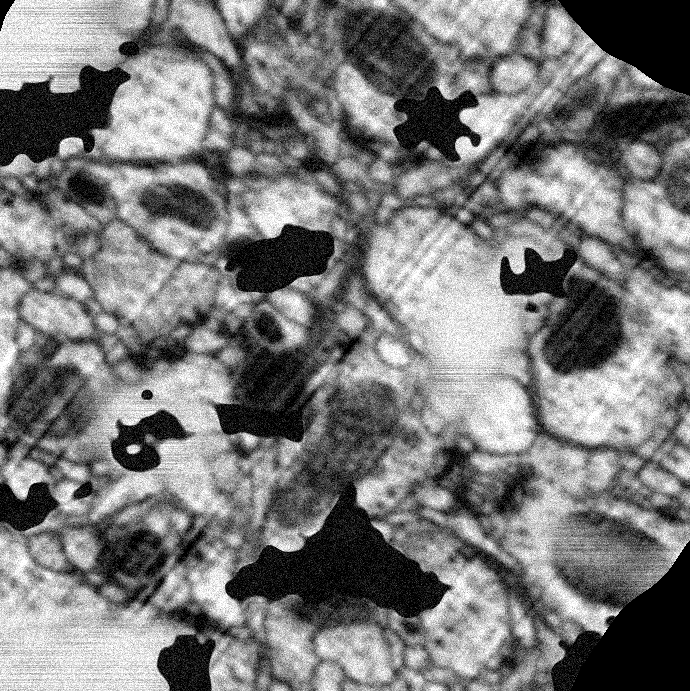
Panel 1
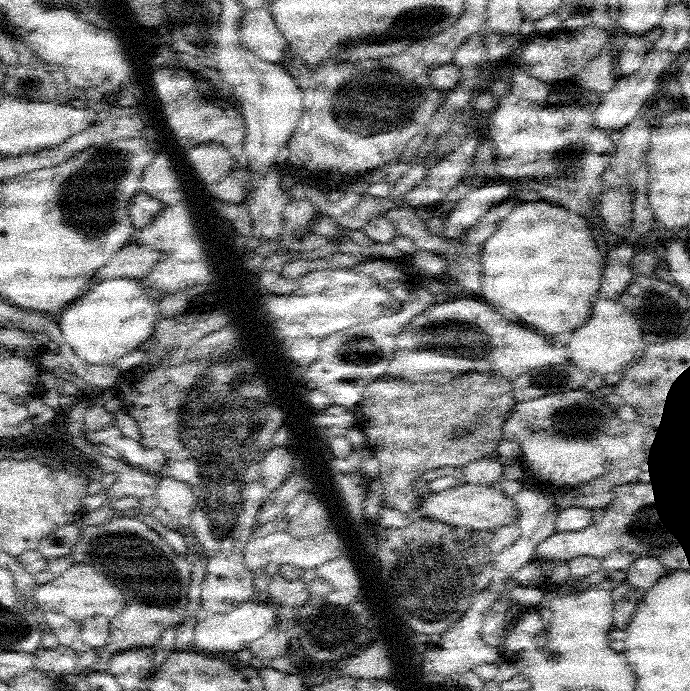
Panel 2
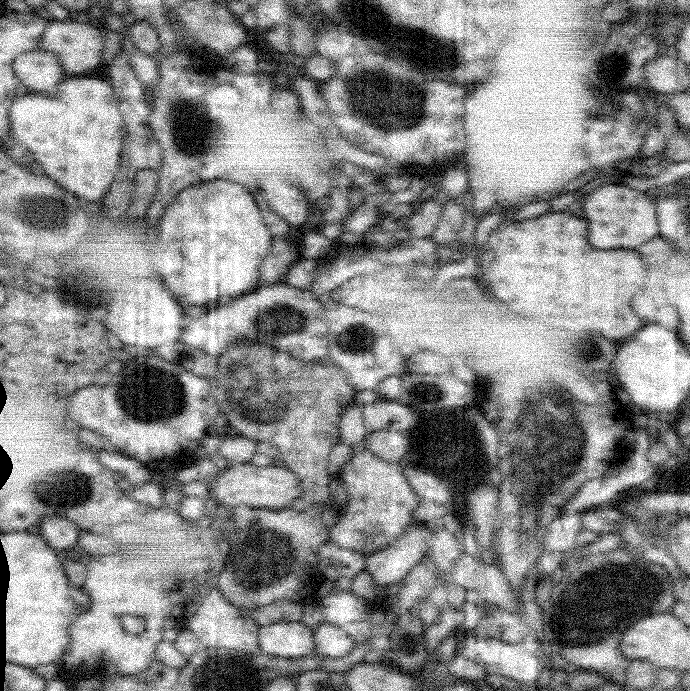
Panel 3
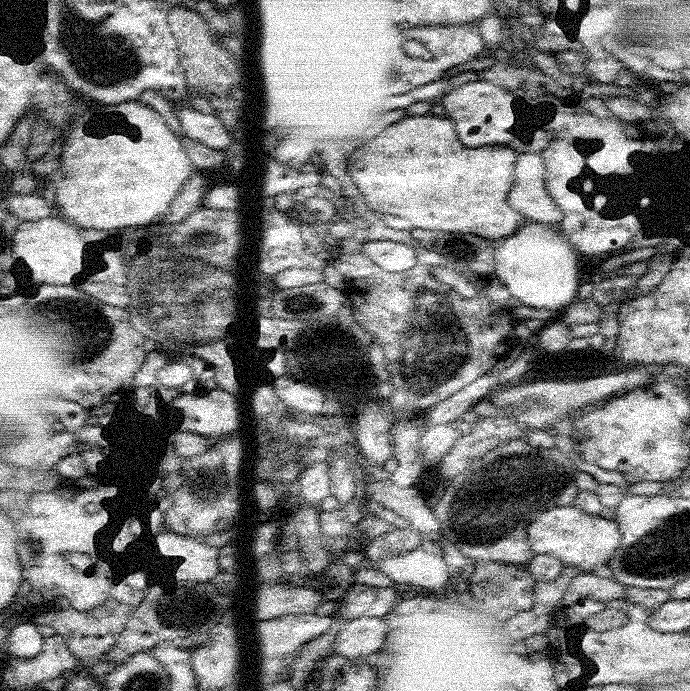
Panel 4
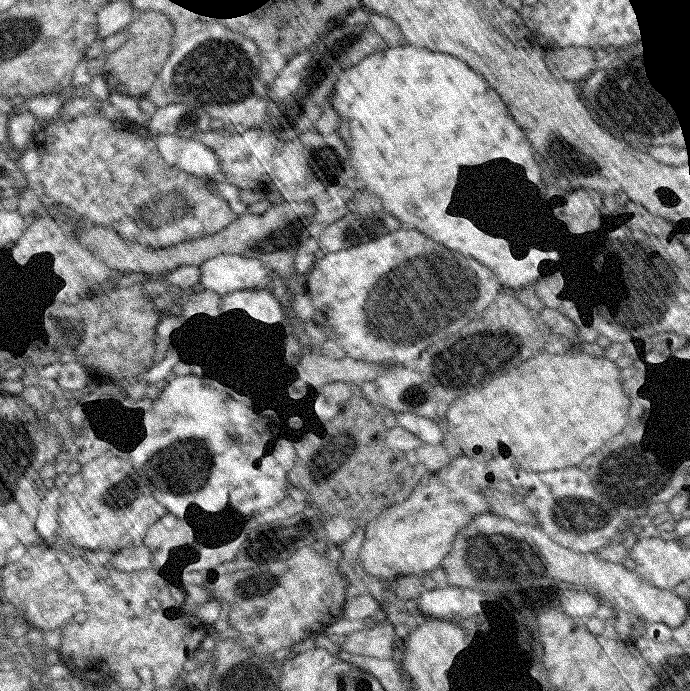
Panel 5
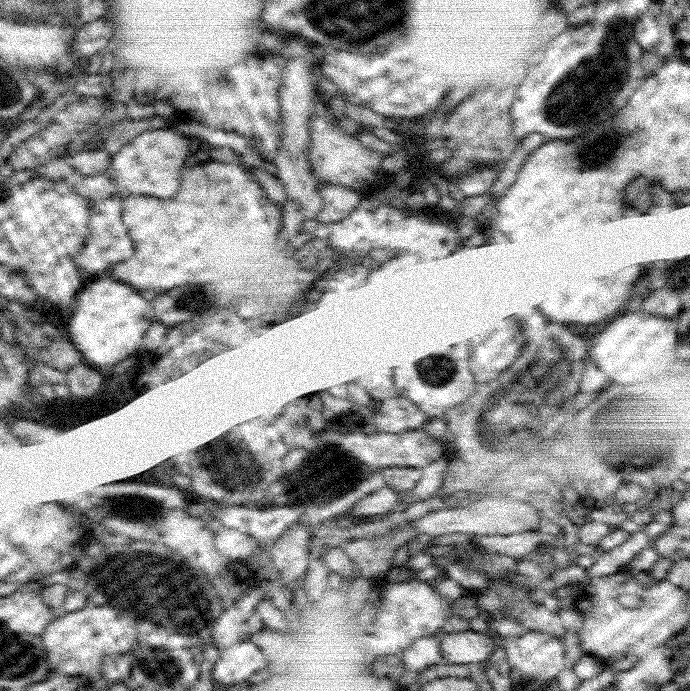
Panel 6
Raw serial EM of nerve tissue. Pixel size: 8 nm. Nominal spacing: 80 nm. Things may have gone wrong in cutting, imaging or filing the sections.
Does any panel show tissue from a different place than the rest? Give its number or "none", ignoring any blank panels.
5

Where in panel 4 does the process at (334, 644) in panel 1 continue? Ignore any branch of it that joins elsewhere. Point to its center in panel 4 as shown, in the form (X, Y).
(584, 542)

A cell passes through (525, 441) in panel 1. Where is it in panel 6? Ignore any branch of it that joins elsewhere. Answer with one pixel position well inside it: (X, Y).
(109, 318)

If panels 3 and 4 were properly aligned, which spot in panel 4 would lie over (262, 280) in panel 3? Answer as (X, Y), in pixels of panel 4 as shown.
(177, 205)

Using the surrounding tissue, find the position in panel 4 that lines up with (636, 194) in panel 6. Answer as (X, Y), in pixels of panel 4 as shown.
(41, 150)

